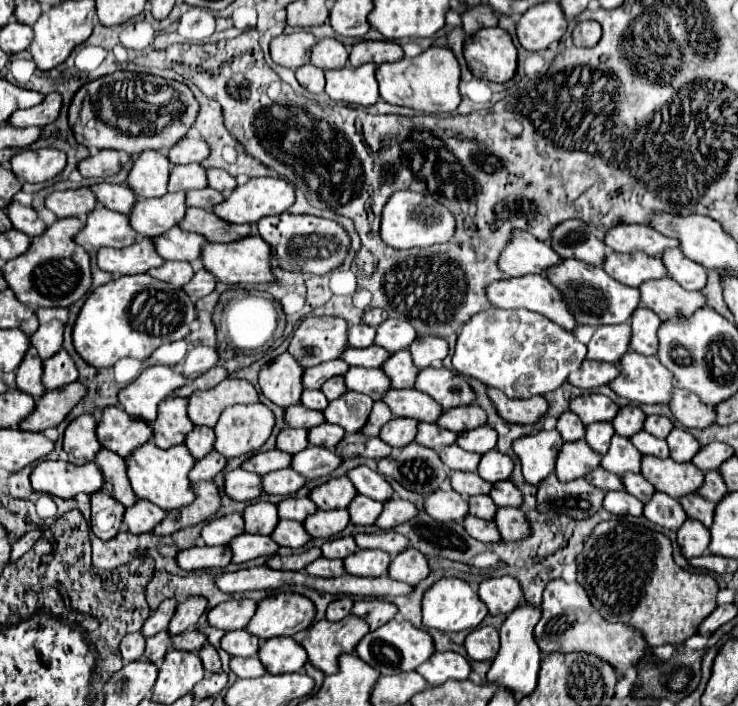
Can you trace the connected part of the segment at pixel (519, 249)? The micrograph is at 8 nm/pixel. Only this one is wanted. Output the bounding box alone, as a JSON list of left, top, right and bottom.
[499,231,561,277]

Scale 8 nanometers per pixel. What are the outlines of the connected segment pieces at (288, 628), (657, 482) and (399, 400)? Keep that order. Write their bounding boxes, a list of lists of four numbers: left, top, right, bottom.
[[247,593,315,641],[641,455,705,499],[383,389,443,423]]

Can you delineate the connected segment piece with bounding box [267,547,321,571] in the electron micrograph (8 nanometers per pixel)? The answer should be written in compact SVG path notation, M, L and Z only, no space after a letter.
M313 547L305 553L297 553L297 555L287 555L287 557L281 557L281 555L275 555L269 559L269 567L271 569L283 569L283 571L303 571L311 561L319 559L321 557L321 549Z

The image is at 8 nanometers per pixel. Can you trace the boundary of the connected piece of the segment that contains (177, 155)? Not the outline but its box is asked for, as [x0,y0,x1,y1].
[167,137,209,165]

